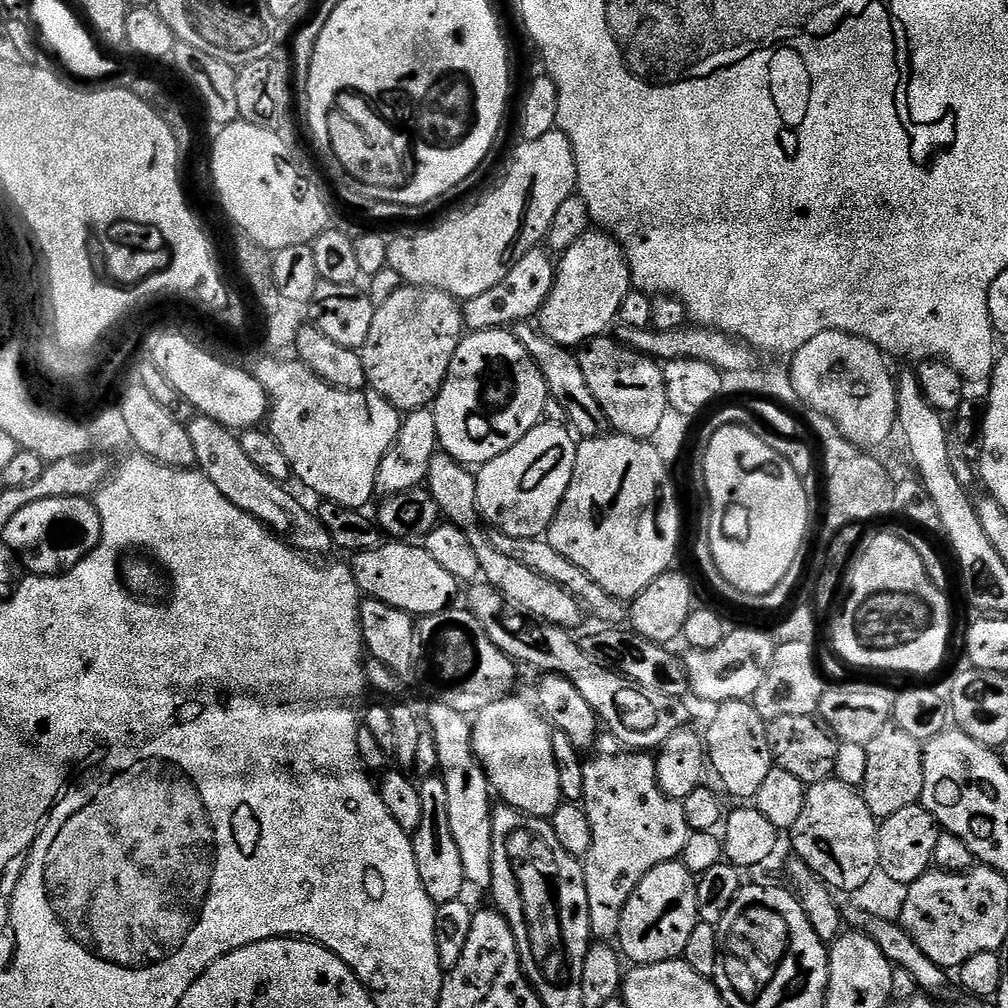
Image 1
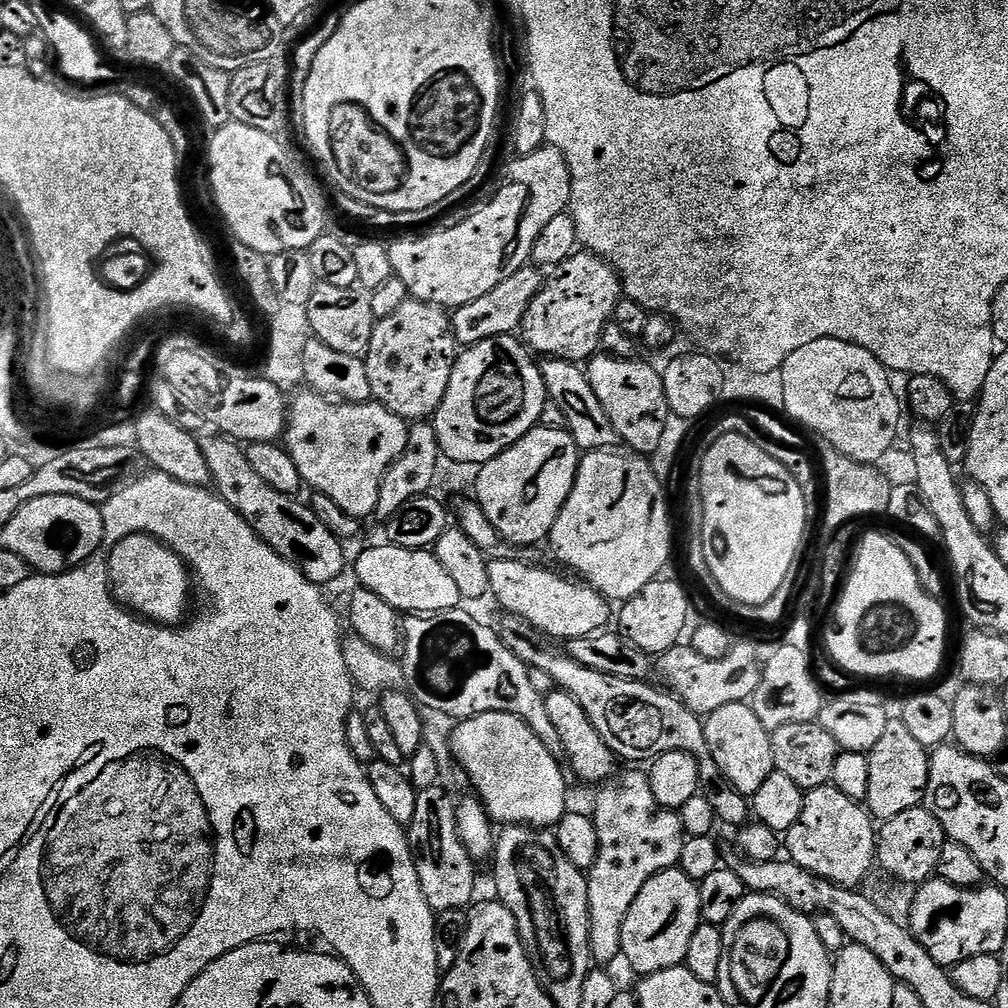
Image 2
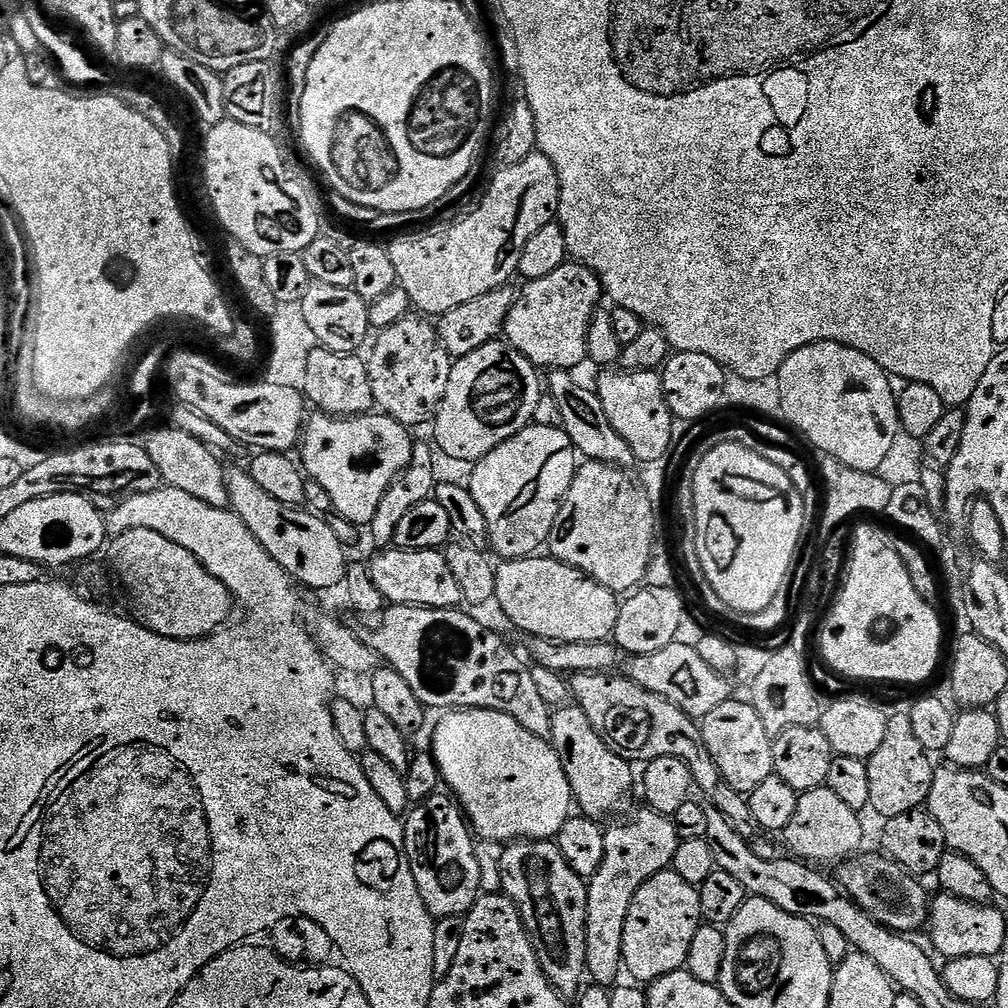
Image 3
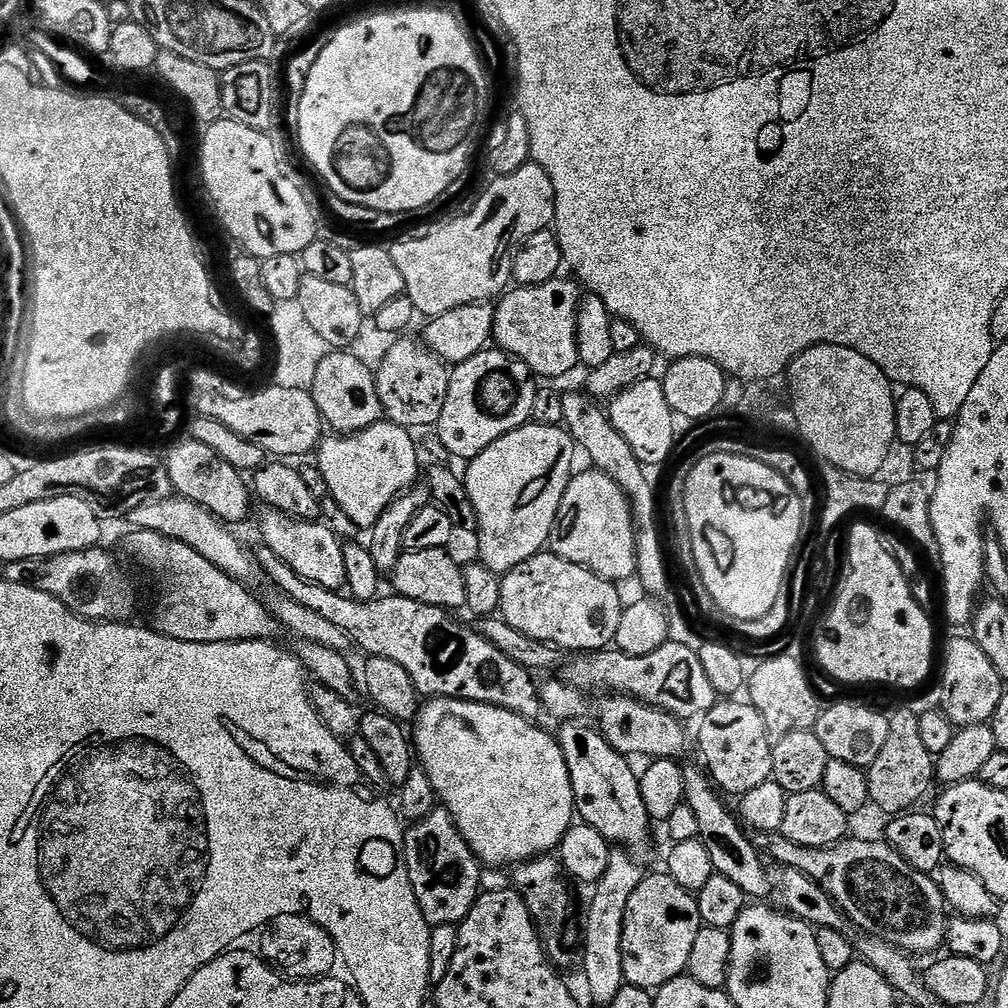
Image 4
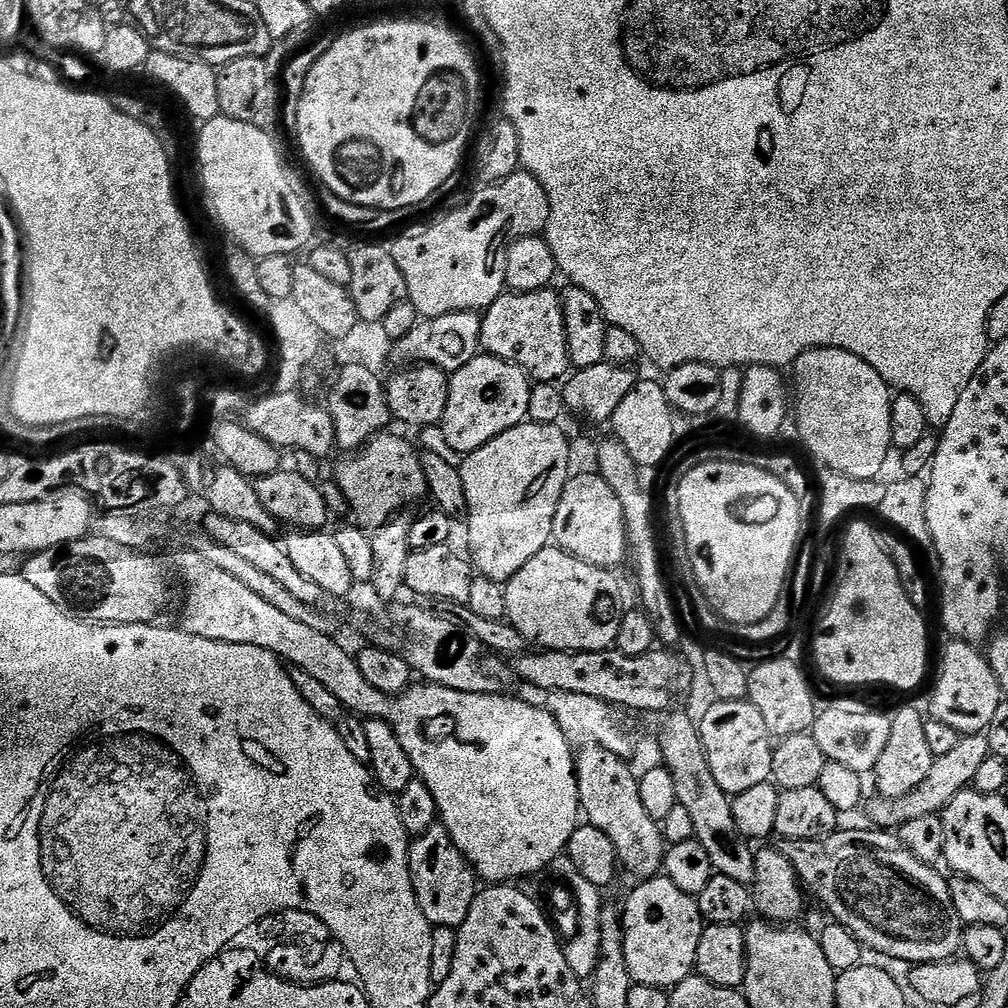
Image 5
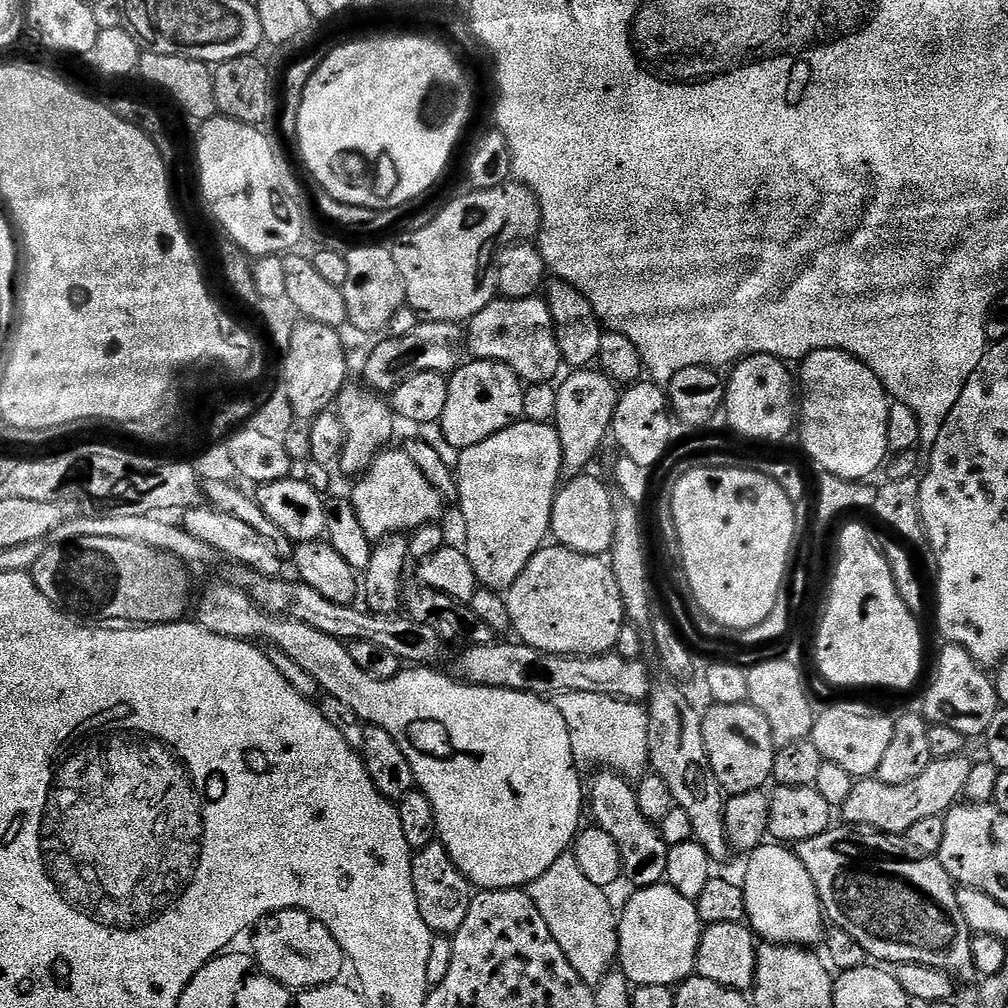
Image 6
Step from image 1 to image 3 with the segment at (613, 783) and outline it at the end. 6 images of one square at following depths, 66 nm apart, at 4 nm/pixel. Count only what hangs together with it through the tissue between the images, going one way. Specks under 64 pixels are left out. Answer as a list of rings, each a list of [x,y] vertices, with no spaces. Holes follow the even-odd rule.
[[[647,806],[641,809],[641,812],[633,811],[624,818],[629,820],[621,819],[604,828],[606,854],[602,858],[602,866],[598,866],[598,874],[587,881],[586,972],[590,980],[592,976],[591,983],[596,986],[612,986],[621,979],[624,958],[622,930],[626,930],[630,902],[634,902],[634,894],[638,894],[641,886],[654,878],[654,874],[671,869],[672,859],[681,842],[673,817],[658,814]]]

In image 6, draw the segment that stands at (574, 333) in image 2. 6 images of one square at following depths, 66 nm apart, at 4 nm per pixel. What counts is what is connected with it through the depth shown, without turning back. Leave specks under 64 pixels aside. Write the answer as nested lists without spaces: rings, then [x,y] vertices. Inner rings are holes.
[[[539,295],[517,300],[491,300],[482,311],[467,321],[466,348],[477,360],[508,364],[525,385],[555,381],[556,371],[562,368],[551,312],[546,300]]]

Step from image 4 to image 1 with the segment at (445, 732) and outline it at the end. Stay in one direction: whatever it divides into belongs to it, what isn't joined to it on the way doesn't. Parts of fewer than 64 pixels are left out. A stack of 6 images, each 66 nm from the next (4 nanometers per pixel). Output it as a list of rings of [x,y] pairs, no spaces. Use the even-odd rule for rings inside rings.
[[[513,694],[486,706],[475,717],[472,725],[472,748],[481,766],[488,776],[491,791],[501,796],[503,803],[509,808],[516,808],[527,816],[550,818],[562,803],[560,787],[558,786],[558,766],[556,755],[552,749],[552,732],[543,715],[531,703],[519,700],[519,695]]]

